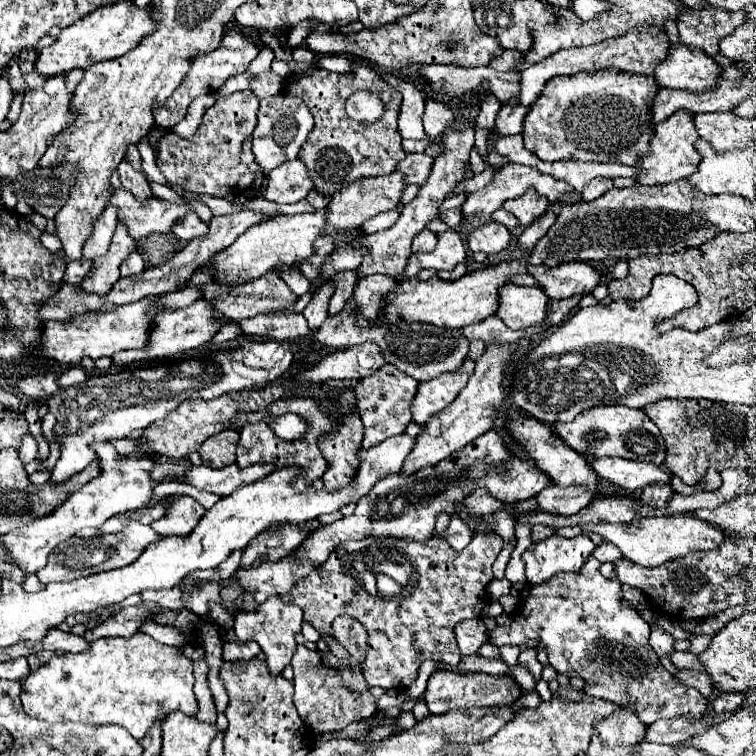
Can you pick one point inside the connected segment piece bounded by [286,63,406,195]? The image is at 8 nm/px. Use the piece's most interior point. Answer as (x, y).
(339, 150)

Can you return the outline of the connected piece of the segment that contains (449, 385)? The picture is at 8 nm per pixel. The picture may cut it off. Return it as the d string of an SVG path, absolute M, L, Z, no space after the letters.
M464 361L458 369L420 383L418 393L414 395L412 401L412 421L422 425L432 415L446 409L466 387L472 371L474 371L474 361Z

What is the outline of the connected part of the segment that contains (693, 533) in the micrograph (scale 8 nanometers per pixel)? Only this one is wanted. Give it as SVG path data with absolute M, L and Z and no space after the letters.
M672 515L672 517L642 517L638 523L590 523L584 525L584 531L588 533L598 533L602 535L606 541L610 541L612 545L616 545L622 551L622 557L628 561L634 561L638 565L644 567L656 567L662 565L666 561L684 557L692 551L700 551L700 549L716 549L722 539L724 533L712 525L708 525L706 521L700 521L694 515Z

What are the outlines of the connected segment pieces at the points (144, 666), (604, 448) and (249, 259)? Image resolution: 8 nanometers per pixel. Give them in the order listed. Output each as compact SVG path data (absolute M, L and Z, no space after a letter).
M136 633L130 639L98 639L82 653L66 653L62 657L52 657L38 671L32 671L26 679L20 679L22 685L22 705L24 711L32 717L64 723L78 721L84 725L120 725L140 740L158 719L164 719L170 711L182 711L186 715L196 715L198 703L192 691L192 661L186 659L178 647L170 647L154 641L146 633Z
M624 405L592 407L588 411L578 413L572 423L554 423L554 429L568 447L572 447L580 455L588 455L590 459L622 457L662 465L666 455L666 445L658 427L644 415L644 411L630 409Z
M318 209L314 213L304 213L304 215L278 215L270 221L254 225L246 233L242 233L230 247L214 253L204 265L214 267L214 275L212 275L214 281L234 283L234 285L262 277L266 271L274 269L280 261L292 265L298 259L306 259L312 255L312 241L316 241L324 231L326 213L328 209Z

